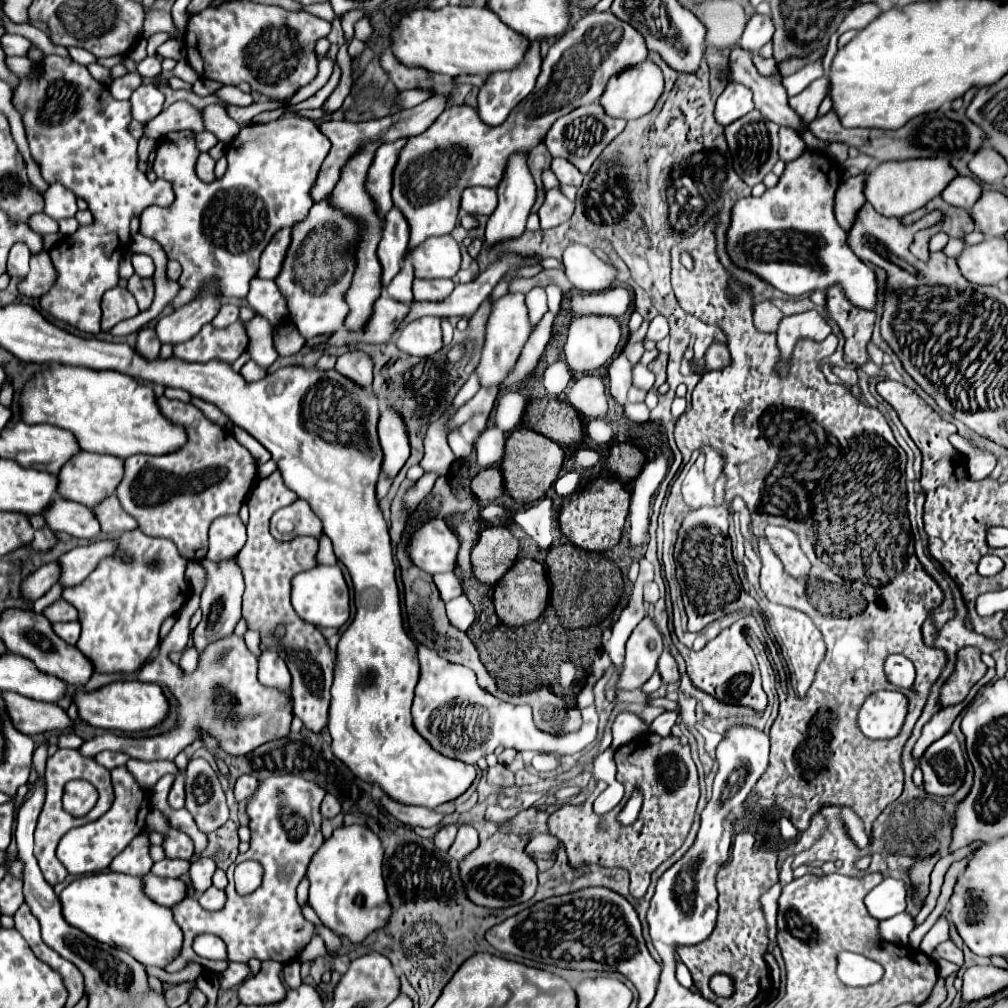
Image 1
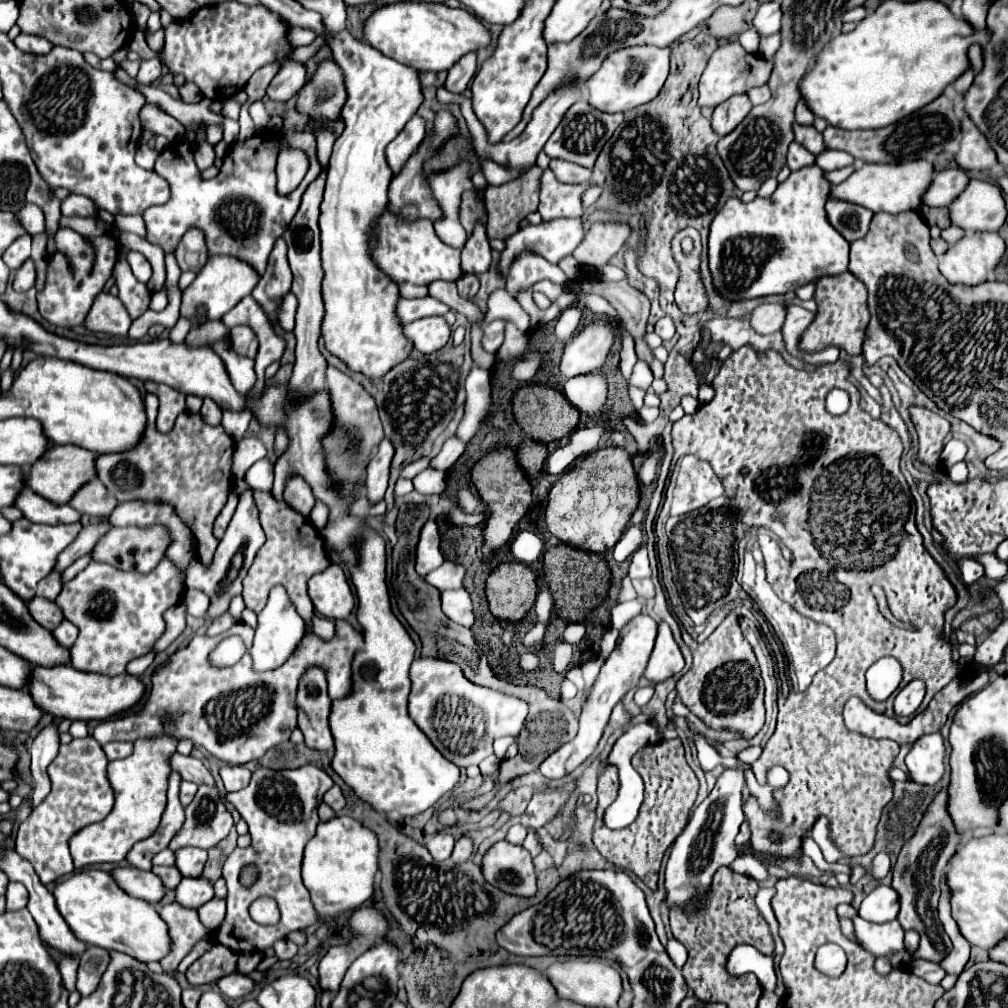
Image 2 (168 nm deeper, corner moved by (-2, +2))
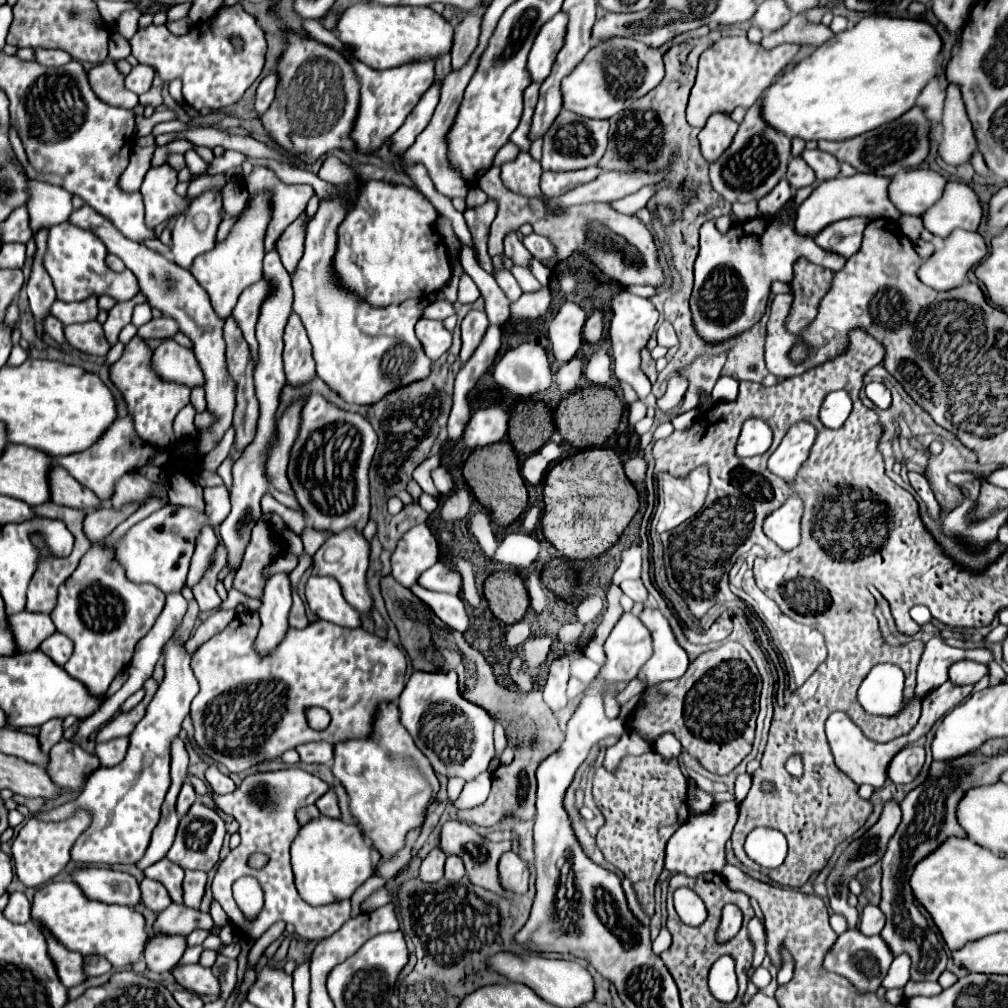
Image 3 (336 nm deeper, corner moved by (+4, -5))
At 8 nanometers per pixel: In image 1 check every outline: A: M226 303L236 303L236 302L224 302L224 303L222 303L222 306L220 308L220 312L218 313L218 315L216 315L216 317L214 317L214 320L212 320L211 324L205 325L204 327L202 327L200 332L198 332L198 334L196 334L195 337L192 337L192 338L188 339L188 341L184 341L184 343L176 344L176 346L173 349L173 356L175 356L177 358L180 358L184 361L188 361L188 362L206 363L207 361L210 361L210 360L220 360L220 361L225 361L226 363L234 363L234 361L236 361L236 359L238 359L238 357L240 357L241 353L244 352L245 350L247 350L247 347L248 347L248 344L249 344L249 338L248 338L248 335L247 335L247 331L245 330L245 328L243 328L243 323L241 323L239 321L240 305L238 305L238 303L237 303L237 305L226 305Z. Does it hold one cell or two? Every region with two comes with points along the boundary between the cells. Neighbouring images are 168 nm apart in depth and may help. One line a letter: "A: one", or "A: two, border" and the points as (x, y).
A: two, border (238, 320), (225, 327), (216, 327), (211, 323)

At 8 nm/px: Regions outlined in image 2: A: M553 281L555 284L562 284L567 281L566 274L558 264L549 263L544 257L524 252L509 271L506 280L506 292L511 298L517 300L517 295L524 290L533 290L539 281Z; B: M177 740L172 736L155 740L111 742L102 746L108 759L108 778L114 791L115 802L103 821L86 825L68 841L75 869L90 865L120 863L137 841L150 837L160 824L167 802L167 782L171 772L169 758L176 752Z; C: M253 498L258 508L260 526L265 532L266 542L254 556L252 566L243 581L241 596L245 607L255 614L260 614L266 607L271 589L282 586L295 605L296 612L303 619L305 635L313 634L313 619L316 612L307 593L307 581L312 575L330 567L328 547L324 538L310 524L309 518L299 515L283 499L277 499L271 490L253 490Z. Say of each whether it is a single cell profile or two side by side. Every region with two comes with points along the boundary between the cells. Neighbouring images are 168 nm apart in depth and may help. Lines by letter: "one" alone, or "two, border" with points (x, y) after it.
A: one
B: two, border (133, 743), (132, 751), (127, 756), (109, 761)
C: one

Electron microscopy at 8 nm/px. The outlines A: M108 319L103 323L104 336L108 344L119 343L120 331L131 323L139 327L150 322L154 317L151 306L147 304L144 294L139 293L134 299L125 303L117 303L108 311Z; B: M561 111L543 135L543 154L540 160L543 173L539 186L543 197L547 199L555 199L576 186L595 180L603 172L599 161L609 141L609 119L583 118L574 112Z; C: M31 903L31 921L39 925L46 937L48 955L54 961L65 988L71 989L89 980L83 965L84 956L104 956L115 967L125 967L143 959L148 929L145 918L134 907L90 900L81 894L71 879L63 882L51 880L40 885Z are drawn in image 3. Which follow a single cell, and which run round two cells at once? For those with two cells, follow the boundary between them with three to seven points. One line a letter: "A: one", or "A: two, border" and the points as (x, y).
A: two, border (146, 303), (139, 302), (132, 309), (131, 322)
B: two, border (598, 165), (589, 165), (579, 169), (559, 172), (543, 171)
C: two, border (40, 927), (43, 927), (62, 946), (71, 951), (76, 951), (83, 956)

